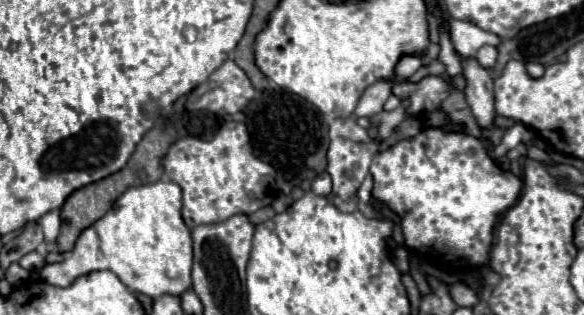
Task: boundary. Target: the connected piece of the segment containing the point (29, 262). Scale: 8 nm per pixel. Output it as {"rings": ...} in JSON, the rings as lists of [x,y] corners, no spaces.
{"rings":[[[31,252],[31,254],[25,254],[25,256],[19,260],[19,264],[21,264],[23,268],[29,268],[29,270],[33,270],[33,268],[43,268],[45,258],[43,258],[41,254],[37,254],[37,252]]]}

